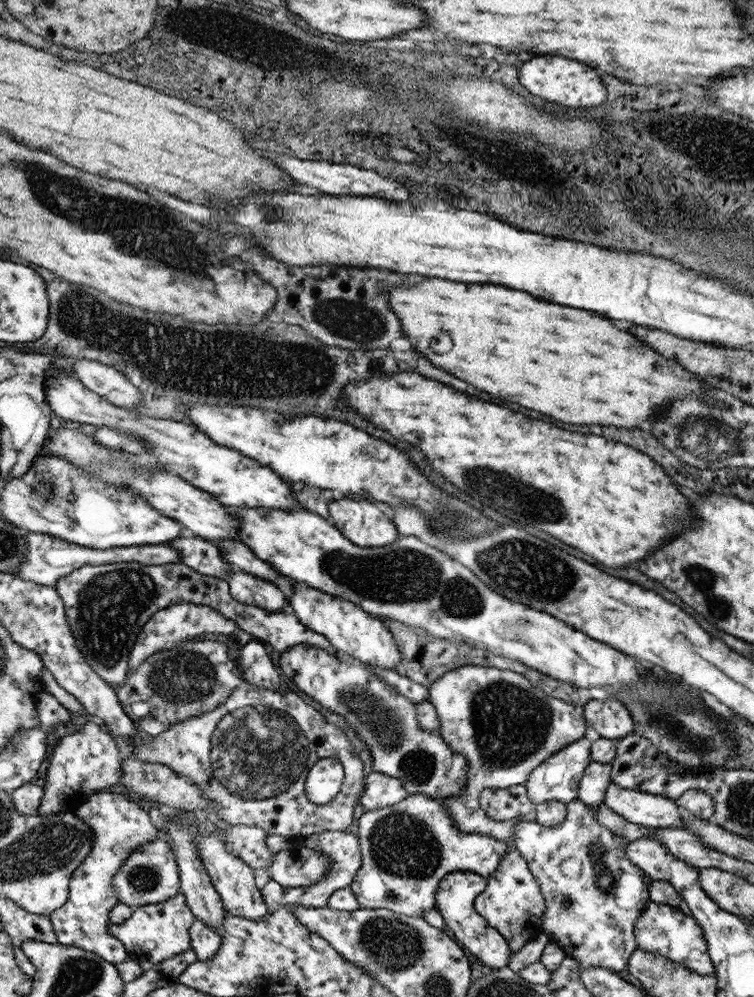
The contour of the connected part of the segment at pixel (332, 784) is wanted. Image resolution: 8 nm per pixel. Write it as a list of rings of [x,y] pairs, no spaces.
[[[327,757],[316,760],[305,780],[305,795],[315,805],[323,805],[332,801],[340,792],[342,780],[342,764],[337,759]]]

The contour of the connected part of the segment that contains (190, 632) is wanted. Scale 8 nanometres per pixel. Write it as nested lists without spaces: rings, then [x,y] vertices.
[[[180,600],[175,604],[162,608],[151,616],[136,636],[136,642],[133,643],[132,650],[128,654],[128,669],[134,669],[140,666],[149,655],[155,651],[177,646],[179,643],[190,641],[193,636],[199,634],[231,634],[236,628],[236,622],[228,620],[220,612],[210,609],[209,605],[193,604],[192,602],[183,602]]]

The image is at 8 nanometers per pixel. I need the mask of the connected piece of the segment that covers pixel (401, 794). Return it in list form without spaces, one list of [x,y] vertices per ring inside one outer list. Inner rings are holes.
[[[371,771],[364,781],[365,791],[360,798],[364,812],[400,803],[400,800],[409,795],[402,781],[387,776],[383,772]]]

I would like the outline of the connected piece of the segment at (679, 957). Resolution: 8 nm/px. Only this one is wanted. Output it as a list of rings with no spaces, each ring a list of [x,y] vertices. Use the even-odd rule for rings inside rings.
[[[649,900],[634,922],[633,934],[638,950],[656,953],[673,962],[680,962],[691,972],[701,976],[714,974],[700,926],[693,917],[683,914],[677,907],[655,904]]]

